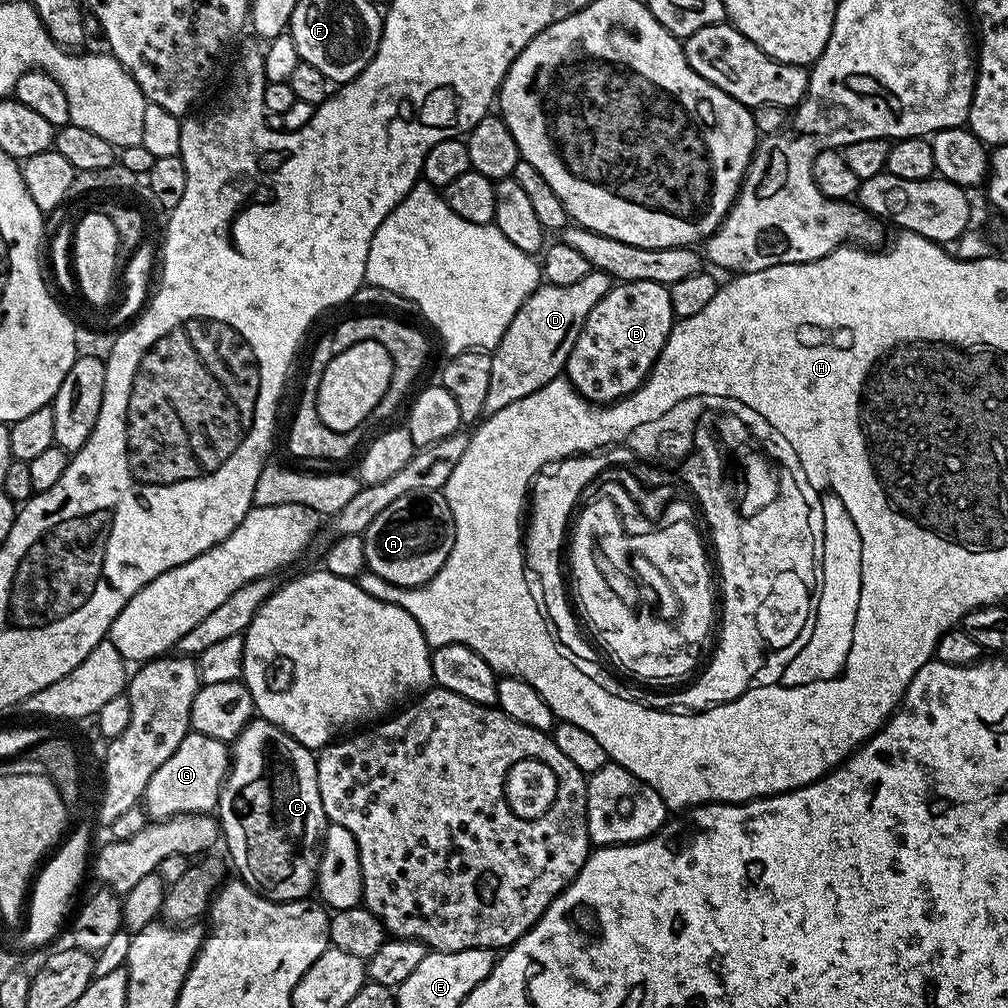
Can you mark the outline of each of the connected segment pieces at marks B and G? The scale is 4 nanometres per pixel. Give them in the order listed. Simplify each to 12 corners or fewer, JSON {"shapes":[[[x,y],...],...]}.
{"shapes":[[[658,282],[590,310],[566,378],[601,406],[648,379],[674,317]],[[189,731],[154,770],[153,821],[211,813],[230,748]]]}

